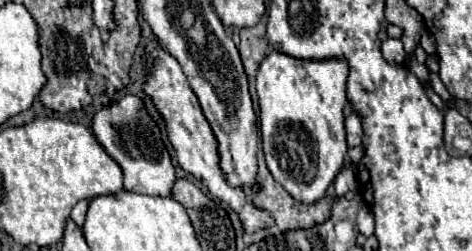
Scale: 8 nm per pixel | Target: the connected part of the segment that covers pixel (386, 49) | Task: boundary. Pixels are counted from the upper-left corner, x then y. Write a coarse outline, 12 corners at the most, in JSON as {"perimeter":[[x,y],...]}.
{"perimeter":[[385,39],[381,45],[383,57],[393,65],[405,63],[403,43]]}

